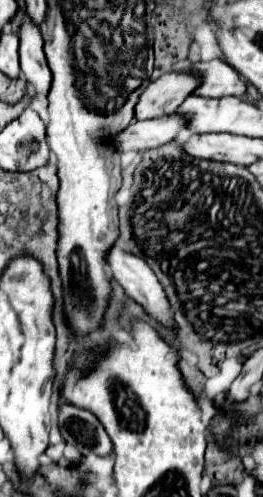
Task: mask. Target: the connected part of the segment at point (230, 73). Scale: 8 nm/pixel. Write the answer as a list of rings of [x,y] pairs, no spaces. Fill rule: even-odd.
[[[222,60],[196,62],[190,66],[190,70],[202,76],[202,84],[194,92],[198,96],[206,96],[206,98],[240,96],[242,98],[246,94],[246,82],[232,66],[228,66]]]

